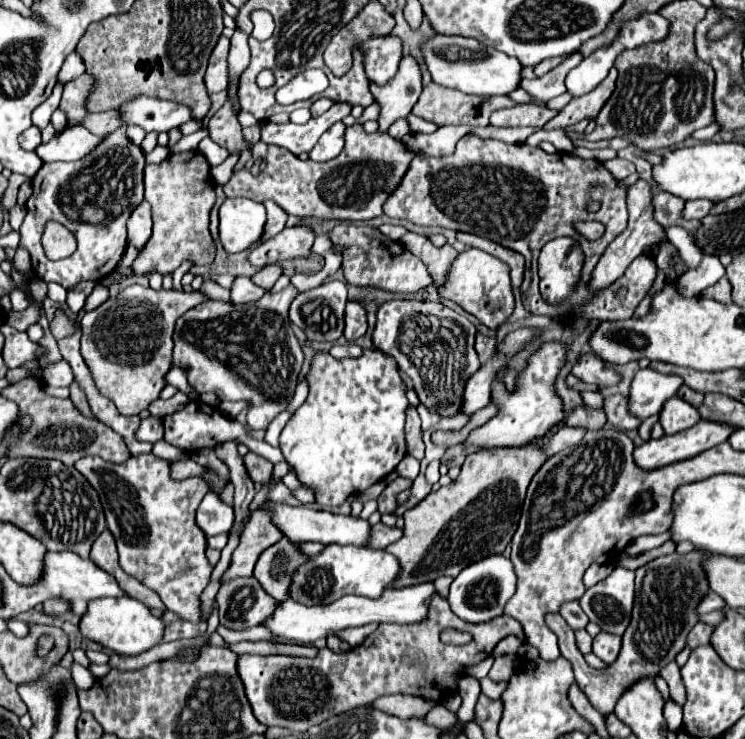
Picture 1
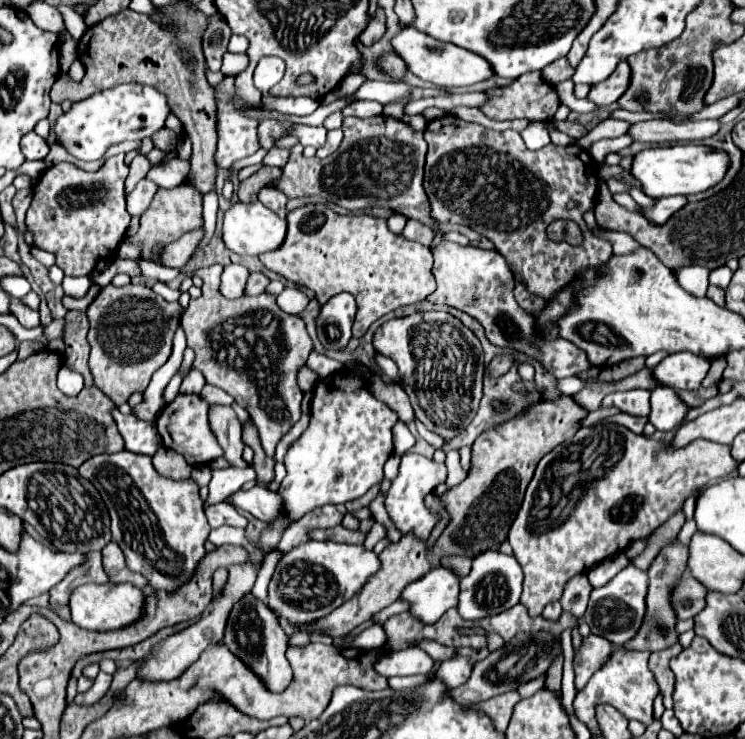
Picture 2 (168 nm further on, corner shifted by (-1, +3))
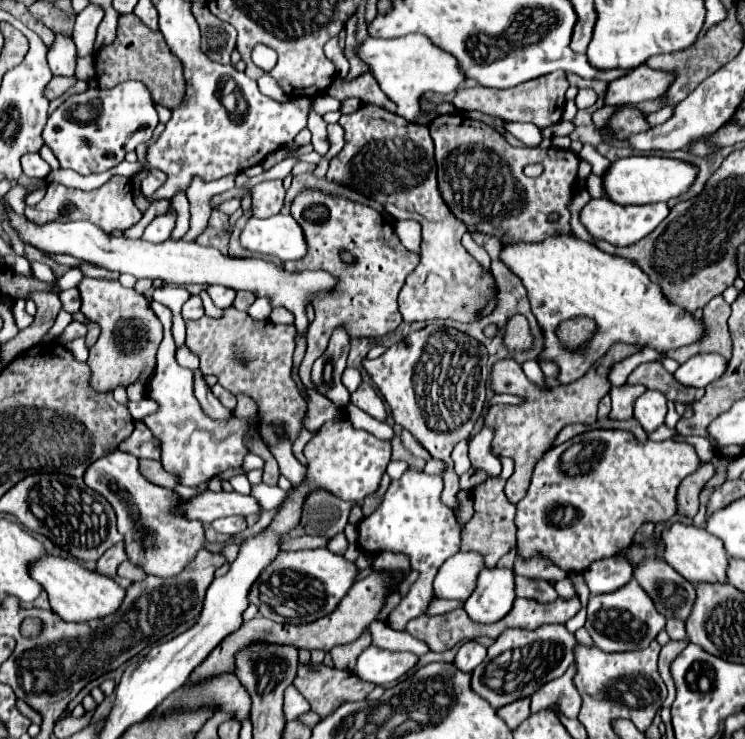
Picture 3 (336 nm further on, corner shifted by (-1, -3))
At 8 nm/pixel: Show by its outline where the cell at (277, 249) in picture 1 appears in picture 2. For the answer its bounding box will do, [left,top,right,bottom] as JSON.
[260,204,436,338]

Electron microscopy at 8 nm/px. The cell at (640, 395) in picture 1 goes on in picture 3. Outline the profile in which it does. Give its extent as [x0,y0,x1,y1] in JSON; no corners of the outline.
[676,354,728,388]

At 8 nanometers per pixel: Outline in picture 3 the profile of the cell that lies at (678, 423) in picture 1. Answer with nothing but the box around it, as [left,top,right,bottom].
[634,390,666,432]

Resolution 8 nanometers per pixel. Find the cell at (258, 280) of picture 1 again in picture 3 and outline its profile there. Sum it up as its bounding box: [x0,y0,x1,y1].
[232,292,254,310]

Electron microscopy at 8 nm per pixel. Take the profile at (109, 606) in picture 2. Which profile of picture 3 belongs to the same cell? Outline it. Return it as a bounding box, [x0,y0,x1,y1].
[28,552,126,622]

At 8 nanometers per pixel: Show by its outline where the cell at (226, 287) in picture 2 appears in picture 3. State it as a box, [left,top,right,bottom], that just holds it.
[206,286,236,308]

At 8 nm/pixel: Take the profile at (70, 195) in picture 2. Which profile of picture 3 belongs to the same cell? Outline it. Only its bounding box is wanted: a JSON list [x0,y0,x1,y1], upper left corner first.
[26,176,142,232]

